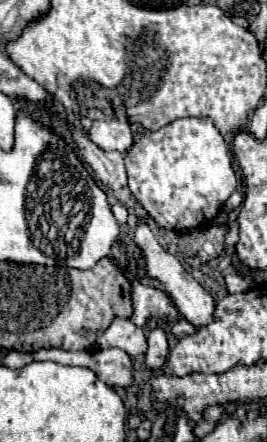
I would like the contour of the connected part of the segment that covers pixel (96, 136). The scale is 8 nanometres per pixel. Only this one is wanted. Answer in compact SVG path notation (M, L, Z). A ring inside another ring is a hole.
M93 121L89 139L103 151L125 153L133 145L133 133L127 121Z

